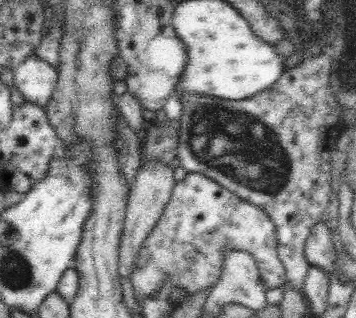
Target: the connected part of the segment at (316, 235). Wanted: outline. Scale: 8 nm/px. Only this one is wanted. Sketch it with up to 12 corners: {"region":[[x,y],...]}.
{"region":[[319,219],[309,233],[305,257],[311,266],[332,270],[338,258],[331,230]]}

